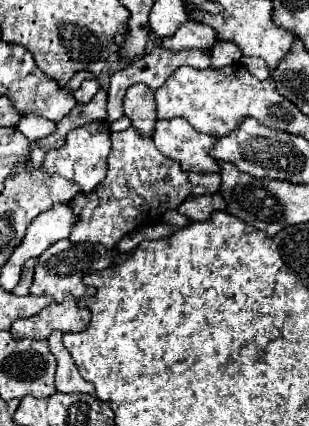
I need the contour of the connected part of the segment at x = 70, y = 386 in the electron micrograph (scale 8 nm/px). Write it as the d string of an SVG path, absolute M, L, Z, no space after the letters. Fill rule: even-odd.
M54 330L48 338L50 350L58 360L58 368L56 368L56 390L58 392L94 392L94 388L80 376L70 352L64 348L62 344L62 332Z

